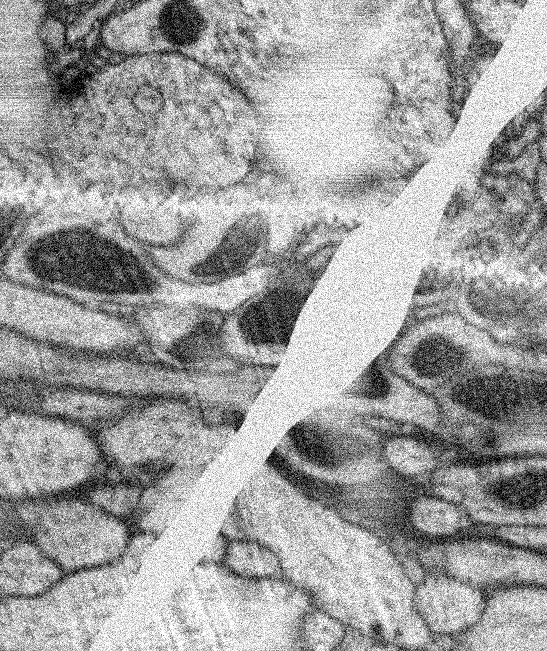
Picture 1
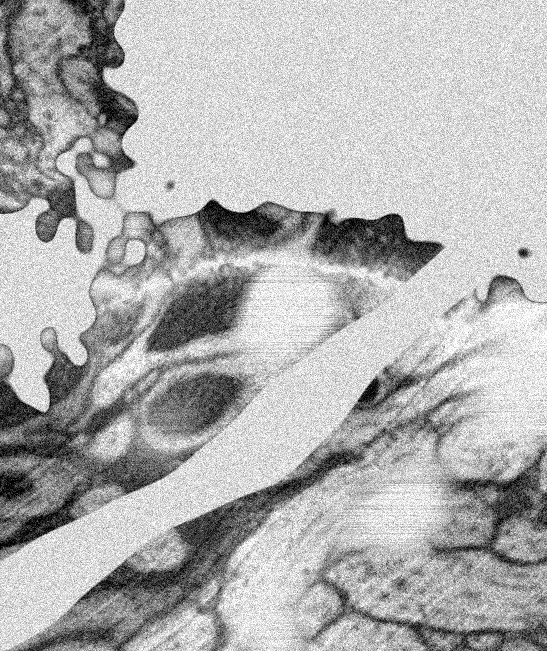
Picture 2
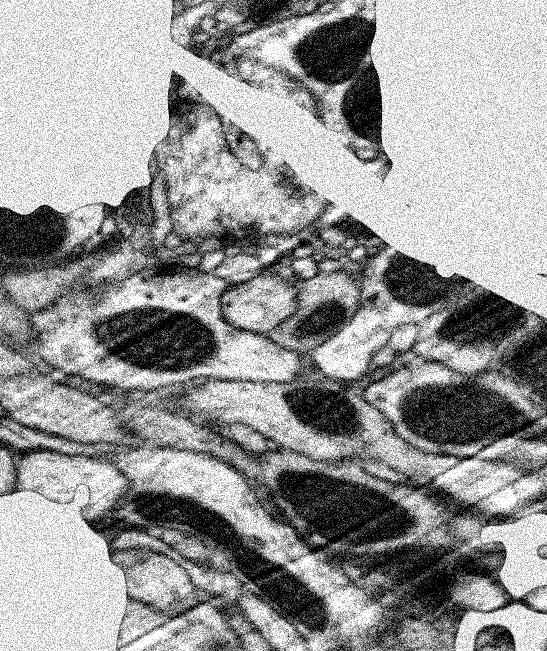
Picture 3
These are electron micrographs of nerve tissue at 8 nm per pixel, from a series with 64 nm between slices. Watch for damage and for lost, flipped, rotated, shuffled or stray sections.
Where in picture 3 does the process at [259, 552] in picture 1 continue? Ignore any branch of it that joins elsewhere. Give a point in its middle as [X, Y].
[265, 620]

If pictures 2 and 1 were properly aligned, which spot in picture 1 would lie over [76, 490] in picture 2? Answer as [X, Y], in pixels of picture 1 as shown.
[461, 502]

